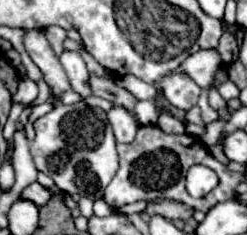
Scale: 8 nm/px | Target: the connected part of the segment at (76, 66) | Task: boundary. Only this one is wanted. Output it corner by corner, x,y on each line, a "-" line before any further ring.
64,50
64,52
62,52
62,66
64,66
64,70
66,70
66,76
68,76
68,82
70,82
72,90
74,90
76,94
80,94
82,98
92,96
92,88
88,86
90,74
88,74
86,64
84,64
84,60
80,58
80,54
78,54
78,52
68,52
68,50

